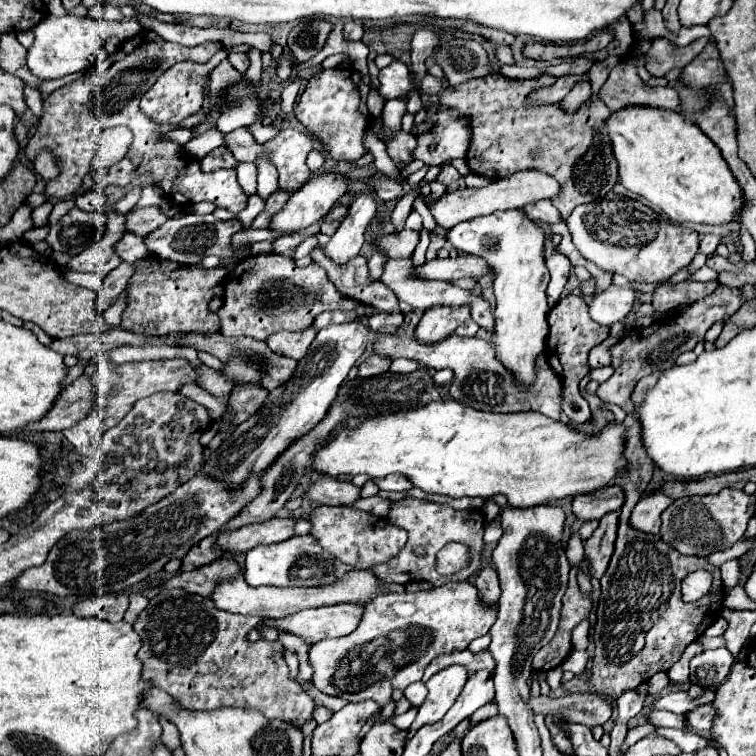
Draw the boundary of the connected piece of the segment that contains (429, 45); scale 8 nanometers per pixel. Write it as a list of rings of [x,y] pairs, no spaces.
[[[419,29],[411,41],[411,75],[413,75],[413,87],[417,89],[421,79],[427,75],[425,59],[433,55],[433,49],[437,47],[437,35],[431,29]]]

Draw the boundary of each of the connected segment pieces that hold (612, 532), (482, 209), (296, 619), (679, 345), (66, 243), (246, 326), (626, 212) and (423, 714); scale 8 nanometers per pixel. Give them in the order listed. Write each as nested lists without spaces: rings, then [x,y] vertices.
[[[617,511],[607,513],[605,517],[601,517],[595,533],[585,541],[587,569],[589,569],[589,575],[595,579],[603,577],[603,573],[609,565],[609,559],[613,555],[617,523],[619,523],[619,513]]]
[[[527,169],[527,171],[517,171],[503,179],[495,179],[489,185],[485,185],[483,189],[463,187],[463,189],[451,191],[451,193],[443,195],[439,201],[435,201],[429,209],[431,209],[433,219],[439,225],[443,225],[445,229],[451,229],[461,221],[469,221],[479,215],[489,215],[497,209],[523,209],[529,203],[535,203],[541,199],[553,199],[559,191],[561,191],[561,185],[555,177],[551,177],[549,173],[537,171],[537,169]]]
[[[333,605],[333,607],[317,607],[303,609],[293,617],[285,617],[267,625],[277,625],[283,631],[303,637],[309,645],[325,639],[325,637],[343,637],[349,635],[363,617],[363,605]]]
[[[719,285],[719,289],[699,301],[695,301],[687,313],[677,315],[673,319],[663,319],[661,323],[653,323],[645,329],[631,329],[631,333],[627,333],[625,339],[621,339],[619,343],[611,345],[611,367],[615,369],[615,373],[599,385],[599,397],[605,403],[613,403],[619,405],[625,413],[631,413],[635,407],[631,403],[631,393],[633,387],[637,385],[637,381],[641,377],[647,377],[655,371],[667,371],[675,365],[675,359],[685,353],[691,351],[699,341],[703,341],[707,329],[717,323],[723,321],[727,317],[731,317],[739,307],[743,305],[739,289],[731,289],[731,287],[723,287]]]
[[[73,207],[65,217],[61,217],[59,223],[51,225],[51,231],[47,235],[49,245],[55,251],[69,251],[69,253],[81,253],[83,249],[97,243],[105,233],[105,215],[95,211],[83,211],[79,207]]]
[[[277,253],[269,255],[249,255],[237,263],[237,267],[225,277],[225,293],[223,305],[217,311],[219,317],[219,333],[227,337],[255,337],[257,341],[267,341],[269,335],[277,331],[303,331],[311,327],[313,319],[327,311],[357,311],[365,307],[361,321],[367,321],[377,309],[373,305],[365,305],[357,299],[341,295],[335,285],[327,279],[325,269],[311,263],[305,269],[299,269],[293,259],[281,257]]]
[[[607,193],[599,201],[575,207],[573,213],[565,219],[565,225],[569,227],[573,245],[585,259],[593,261],[597,267],[609,273],[619,273],[631,281],[665,281],[679,269],[687,267],[699,251],[699,235],[693,229],[671,225],[641,201],[615,193]]]
[[[449,665],[449,667],[441,669],[439,673],[435,673],[425,683],[429,689],[429,695],[427,695],[425,703],[419,707],[419,713],[413,721],[413,725],[409,727],[409,737],[413,737],[413,733],[421,725],[439,721],[451,709],[453,701],[457,699],[457,693],[461,693],[461,685],[465,685],[467,677],[469,675],[463,665]]]

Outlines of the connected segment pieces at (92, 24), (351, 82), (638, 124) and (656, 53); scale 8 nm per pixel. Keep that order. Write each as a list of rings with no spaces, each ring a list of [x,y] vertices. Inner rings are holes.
[[[63,15],[45,17],[39,25],[33,27],[35,43],[27,51],[27,65],[33,75],[41,79],[59,79],[69,73],[79,73],[87,67],[91,67],[97,61],[103,61],[107,57],[103,45],[107,39],[117,37],[119,41],[127,41],[135,35],[139,35],[143,27],[135,19],[123,19],[123,21],[97,21],[91,17],[77,17],[77,15]]]
[[[325,69],[307,81],[305,91],[295,103],[295,117],[325,145],[335,161],[355,161],[367,153],[361,143],[369,117],[365,105],[367,93],[369,85],[361,81],[361,75],[355,69]]]
[[[627,105],[625,109],[613,111],[605,119],[609,139],[613,145],[613,155],[619,165],[619,183],[625,185],[629,191],[647,197],[649,203],[663,209],[663,213],[679,223],[693,221],[693,223],[709,223],[721,225],[735,219],[735,211],[743,205],[741,189],[725,165],[719,149],[709,141],[709,137],[687,117],[677,111],[655,109],[649,105]]]
[[[657,37],[651,39],[653,47],[647,53],[647,71],[655,77],[663,77],[669,69],[681,69],[685,65],[689,65],[701,51],[703,47],[709,43],[707,39],[697,39],[685,47],[677,47],[673,51],[673,45],[669,45],[667,39]]]

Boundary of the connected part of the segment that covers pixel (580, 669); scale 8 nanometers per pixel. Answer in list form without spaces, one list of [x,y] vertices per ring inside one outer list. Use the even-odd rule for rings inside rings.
[[[571,651],[571,655],[563,661],[563,671],[573,671],[577,677],[585,673],[587,667],[587,651]]]

